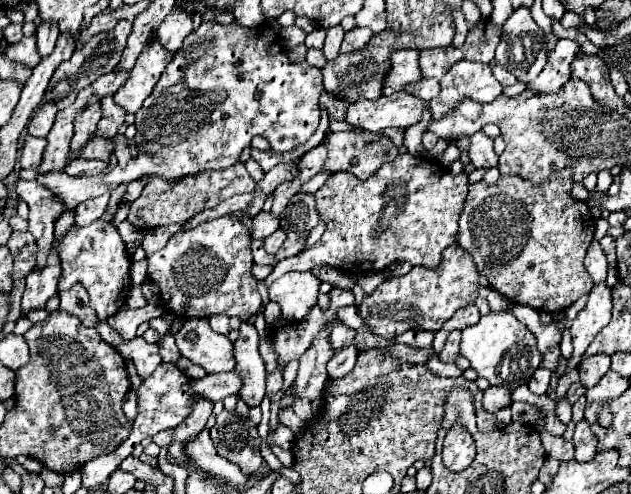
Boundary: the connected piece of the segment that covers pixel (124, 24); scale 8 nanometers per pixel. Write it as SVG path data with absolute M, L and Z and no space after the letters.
M119 21L111 31L103 31L103 33L93 35L81 49L75 51L75 55L69 61L65 61L65 63L61 63L57 67L57 73L51 79L51 87L47 87L45 99L53 101L59 109L63 109L65 105L73 103L73 99L77 97L79 89L85 89L87 85L97 81L101 75L105 75L105 73L115 69L129 33L131 33L131 23L129 21Z

